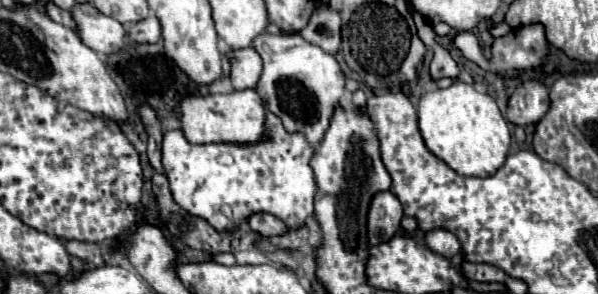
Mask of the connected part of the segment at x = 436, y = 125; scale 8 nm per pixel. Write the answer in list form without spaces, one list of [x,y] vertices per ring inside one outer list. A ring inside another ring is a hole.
[[[455,80],[449,88],[435,88],[421,96],[419,130],[431,154],[443,160],[461,176],[491,176],[495,174],[509,152],[511,134],[495,100],[489,94],[477,92],[471,84]]]

